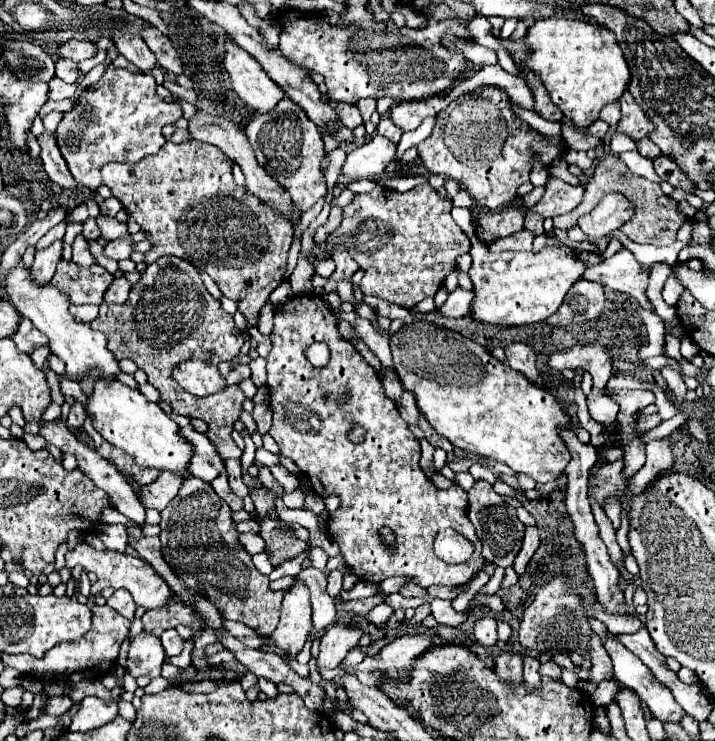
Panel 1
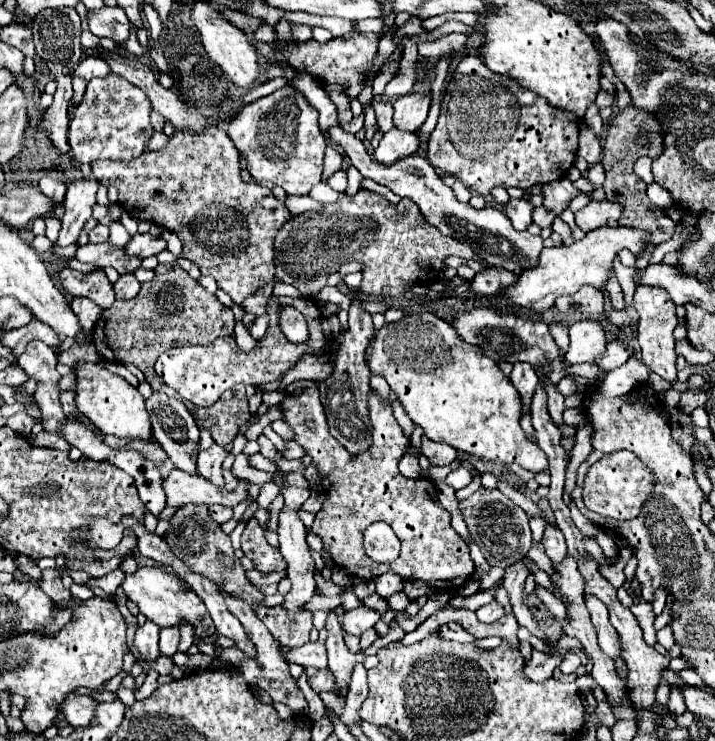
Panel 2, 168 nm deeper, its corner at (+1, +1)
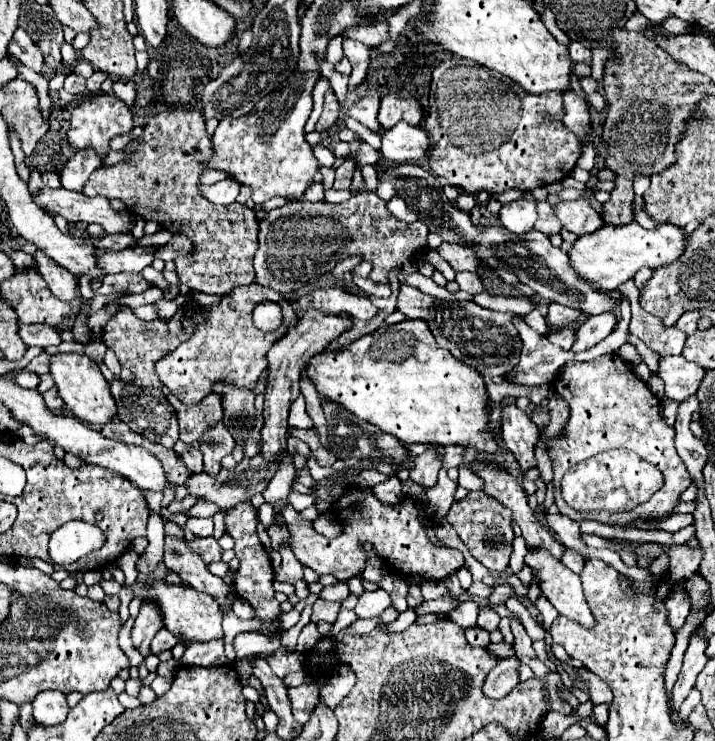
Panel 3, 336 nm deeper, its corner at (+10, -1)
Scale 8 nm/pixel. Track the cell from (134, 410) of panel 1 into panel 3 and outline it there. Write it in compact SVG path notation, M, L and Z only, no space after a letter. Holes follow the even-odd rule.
M60 353L50 357L50 375L58 387L58 395L64 399L66 409L70 409L80 421L92 425L104 425L116 415L116 403L110 395L110 385L104 379L100 367L80 353Z

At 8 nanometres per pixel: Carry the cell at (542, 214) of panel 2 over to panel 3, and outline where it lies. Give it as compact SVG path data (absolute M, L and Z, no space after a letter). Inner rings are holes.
M536 201L536 209L538 209L538 221L536 221L534 229L548 237L560 233L562 223L552 215L552 207L546 201Z

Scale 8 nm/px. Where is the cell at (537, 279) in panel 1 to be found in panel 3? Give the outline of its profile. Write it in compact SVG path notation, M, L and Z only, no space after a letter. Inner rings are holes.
M638 223L630 225L604 225L594 233L582 235L574 245L570 255L572 267L576 267L576 273L582 279L588 279L588 283L596 283L600 291L614 291L624 281L632 279L638 269L650 267L658 269L664 265L674 263L686 249L688 235L682 227L672 223L658 223L654 229L644 229Z

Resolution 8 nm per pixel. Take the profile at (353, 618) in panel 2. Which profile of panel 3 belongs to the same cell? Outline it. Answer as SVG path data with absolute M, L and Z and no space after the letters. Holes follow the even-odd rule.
M376 589L372 593L362 593L356 605L356 613L360 619L368 619L368 617L376 617L380 615L386 607L392 605L392 597L384 591L384 589Z

